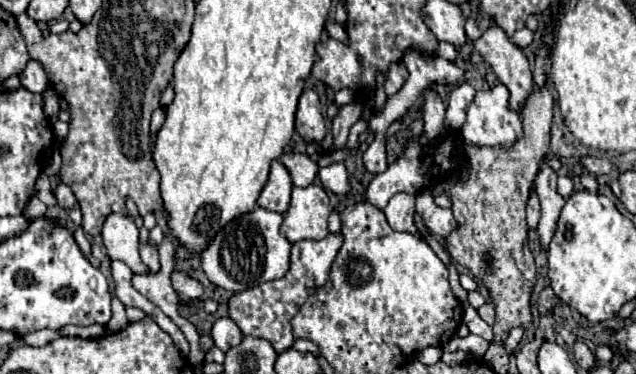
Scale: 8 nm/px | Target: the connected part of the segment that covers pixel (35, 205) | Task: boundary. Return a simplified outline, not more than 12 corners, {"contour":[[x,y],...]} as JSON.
{"contour":[[38,196],[26,204],[22,214],[28,218],[40,218],[46,214],[46,204]]}

